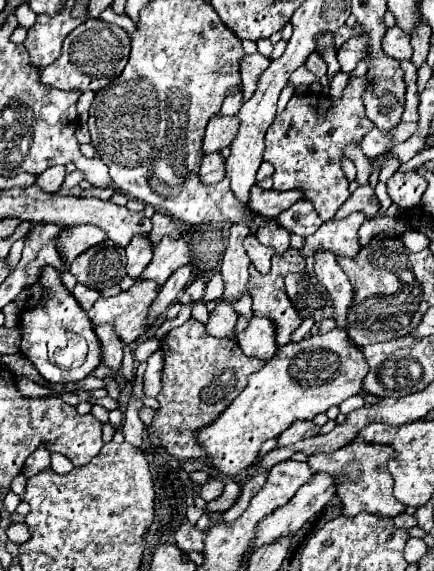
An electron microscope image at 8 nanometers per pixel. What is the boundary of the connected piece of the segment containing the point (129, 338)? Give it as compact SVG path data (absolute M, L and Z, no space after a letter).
M150 280L136 282L126 292L120 292L114 298L100 298L90 310L94 326L112 324L118 338L129 344L142 336L149 327L146 322L148 308L156 298L156 284Z

